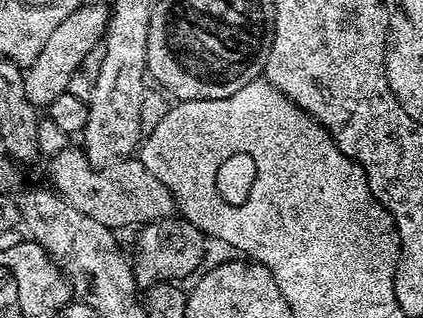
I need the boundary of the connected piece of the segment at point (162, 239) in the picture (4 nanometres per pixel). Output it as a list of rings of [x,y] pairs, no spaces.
[[[178,215],[143,224],[136,241],[136,257],[133,256],[134,279],[139,288],[153,283],[179,282],[191,277],[203,266],[205,236],[191,222]]]

